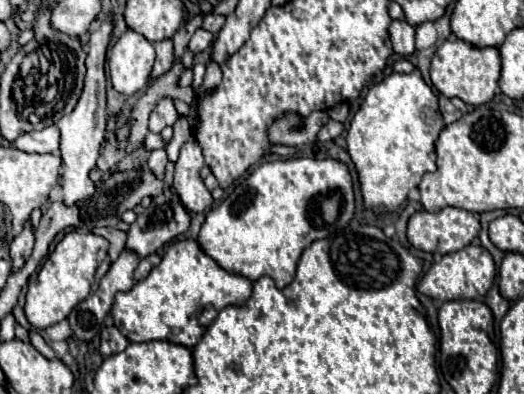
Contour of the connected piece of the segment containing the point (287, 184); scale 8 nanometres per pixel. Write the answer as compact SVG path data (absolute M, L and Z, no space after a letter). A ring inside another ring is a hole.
M276 159L258 165L244 183L238 183L234 191L216 207L210 209L206 221L202 223L198 245L212 257L224 271L234 275L244 275L250 281L260 277L274 279L278 289L292 283L296 275L296 265L302 251L316 239L328 237L332 231L342 229L354 215L354 189L352 179L340 161L334 159Z

